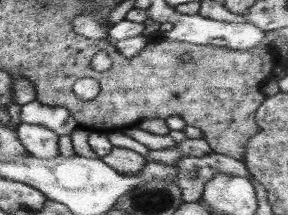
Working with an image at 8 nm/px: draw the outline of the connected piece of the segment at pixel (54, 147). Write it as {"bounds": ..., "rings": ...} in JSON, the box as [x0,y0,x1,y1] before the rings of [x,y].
{"bounds":[16,122,60,160],"rings":[[[21,122],[16,127],[16,136],[28,153],[39,159],[46,160],[60,154],[58,134],[52,129]]]}

